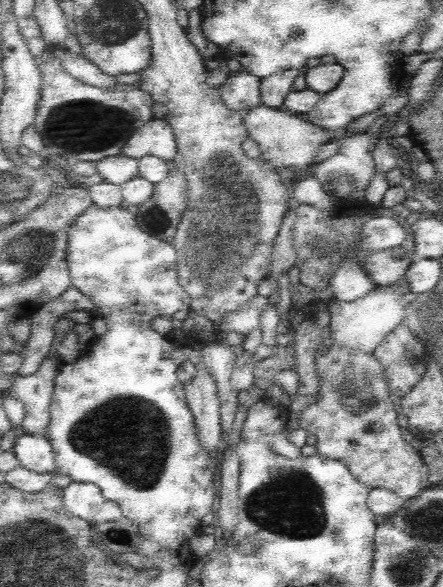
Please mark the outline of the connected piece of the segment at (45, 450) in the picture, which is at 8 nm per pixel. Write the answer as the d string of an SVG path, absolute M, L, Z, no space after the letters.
M28 433L18 435L14 444L14 455L20 466L26 470L38 474L54 474L55 472L54 451L46 437Z

